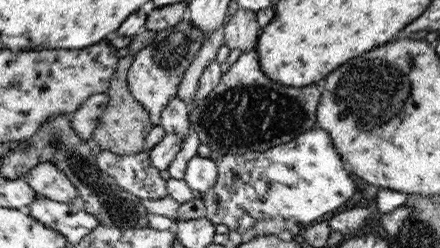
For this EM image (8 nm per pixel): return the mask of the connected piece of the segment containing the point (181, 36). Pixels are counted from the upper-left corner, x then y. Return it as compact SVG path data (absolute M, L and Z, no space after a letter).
M186 17L173 27L158 31L152 43L134 55L127 74L127 85L134 99L147 109L153 127L160 125L160 112L177 96L178 85L204 41L202 29Z

